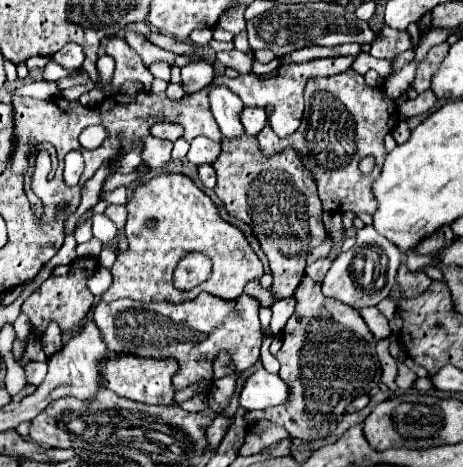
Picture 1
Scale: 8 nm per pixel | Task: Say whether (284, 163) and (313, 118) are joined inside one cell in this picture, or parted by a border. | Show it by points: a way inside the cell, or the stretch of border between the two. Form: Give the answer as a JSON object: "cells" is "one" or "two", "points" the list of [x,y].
{"cells":"two","points":[[256,137],[257,144],[259,144],[264,157],[279,155],[287,148],[297,151],[301,164],[311,172],[312,177],[316,180],[321,204]]}

